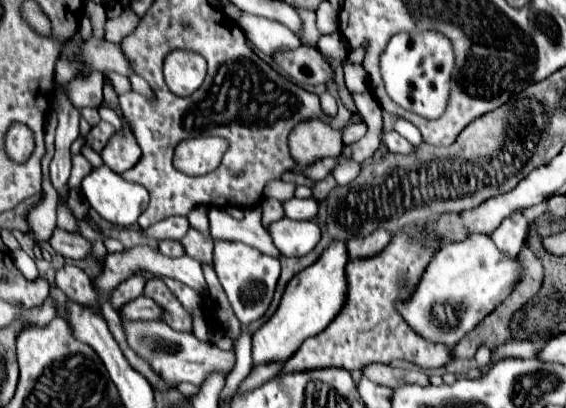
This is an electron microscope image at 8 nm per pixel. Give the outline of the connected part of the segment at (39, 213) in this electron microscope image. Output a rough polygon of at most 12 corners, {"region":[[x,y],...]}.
{"region":[[43,179],[43,201],[29,213],[29,233],[37,243],[55,229],[57,193]]}

